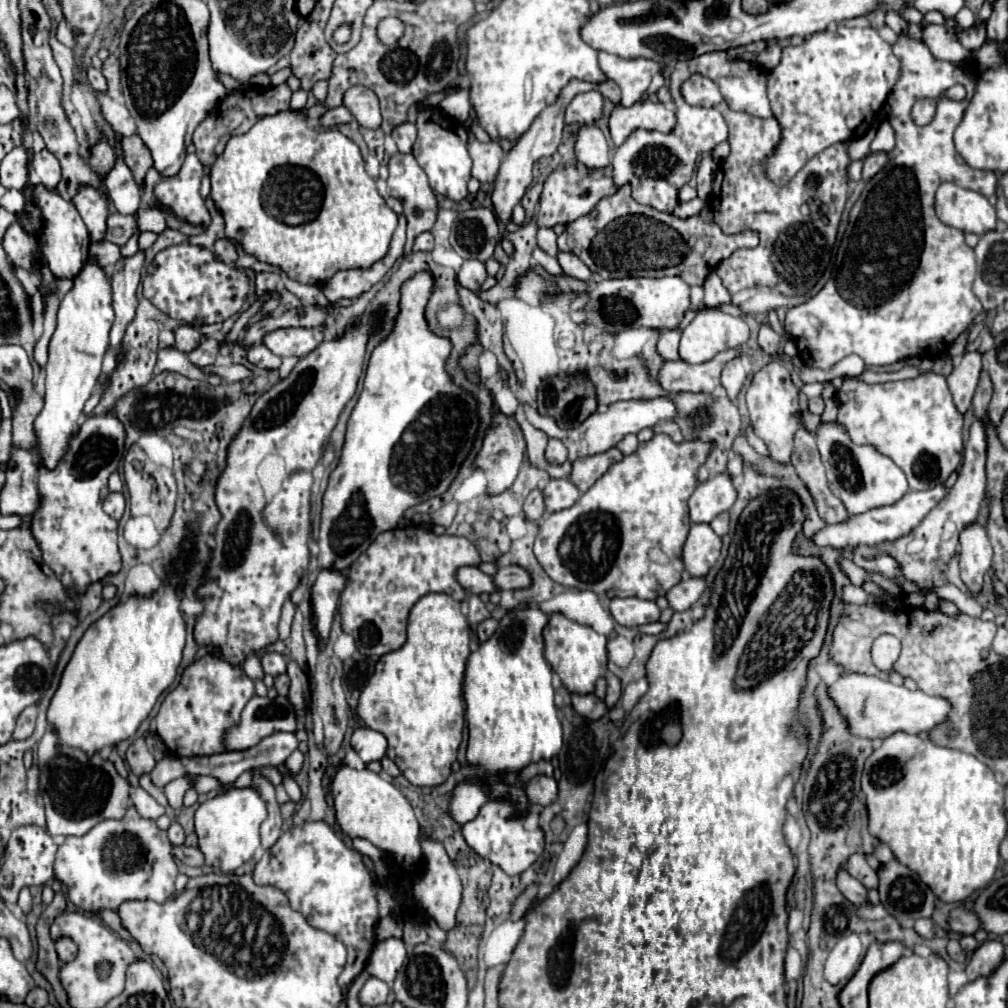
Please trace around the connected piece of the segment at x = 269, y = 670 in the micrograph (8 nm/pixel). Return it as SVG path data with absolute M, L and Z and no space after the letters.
M270 652L270 654L264 654L260 658L262 662L262 668L266 674L270 676L278 676L278 674L284 674L286 672L286 658L278 652Z

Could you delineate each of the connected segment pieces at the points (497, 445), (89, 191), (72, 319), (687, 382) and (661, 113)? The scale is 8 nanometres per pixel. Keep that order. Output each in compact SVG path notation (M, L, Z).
M504 414L496 416L496 428L490 428L484 436L476 466L488 474L488 492L500 494L512 486L524 456L524 436L514 418Z
M80 188L80 192L72 198L72 204L88 226L90 240L102 242L106 234L106 220L110 216L108 194L104 194L100 188Z
M90 256L80 274L74 278L74 286L60 302L58 326L50 340L48 364L44 366L46 398L34 428L38 434L38 456L46 468L54 468L58 464L58 460L68 452L70 436L78 432L78 420L82 416L84 402L90 398L92 388L100 376L112 322L112 282L108 272L96 262L94 256Z
M736 348L732 350L724 350L720 354L716 354L712 360L702 362L702 364L688 364L684 360L680 362L666 362L660 370L660 384L672 392L712 392L718 384L720 384L720 372L724 368L724 364L728 364L730 360L738 358L740 352Z
M636 102L628 108L616 106L610 112L610 134L612 142L620 146L636 128L646 130L658 130L658 132L670 132L676 124L676 114L660 102Z

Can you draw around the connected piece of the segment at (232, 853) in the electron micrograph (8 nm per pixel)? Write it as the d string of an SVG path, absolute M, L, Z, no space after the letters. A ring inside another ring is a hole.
M230 786L218 796L200 804L200 808L196 810L196 834L198 848L204 852L206 864L224 874L232 874L236 868L248 862L260 848L260 824L266 820L266 816L266 802L252 786Z

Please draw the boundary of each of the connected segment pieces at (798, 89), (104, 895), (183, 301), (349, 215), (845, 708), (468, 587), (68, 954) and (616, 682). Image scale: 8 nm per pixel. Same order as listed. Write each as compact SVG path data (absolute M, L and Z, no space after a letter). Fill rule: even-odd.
M838 24L838 28L836 28L834 32L828 32L828 30L816 32L816 34L808 36L800 46L788 46L788 48L784 48L784 50L782 50L782 60L780 60L780 64L768 72L768 96L770 96L770 104L772 104L774 116L778 118L778 122L780 122L780 126L782 126L782 142L778 144L778 148L774 150L774 154L768 156L768 166L766 166L766 170L768 170L770 180L776 182L778 186L784 186L784 184L790 182L790 178L792 178L810 158L814 158L816 154L820 154L820 152L826 150L828 146L832 146L832 144L836 144L836 142L850 142L850 140L862 136L862 134L868 130L868 126L874 122L878 110L884 106L884 102L886 102L892 86L894 86L896 80L898 80L898 76L900 76L900 60L892 54L892 46L890 46L888 42L884 42L874 28L848 28L848 26L844 26L844 24Z
M134 806L128 808L126 816L122 820L102 820L96 824L88 834L84 836L68 836L66 842L58 848L56 862L54 862L54 872L56 878L66 886L68 900L90 914L96 914L100 908L110 908L118 910L118 906L126 900L154 900L154 902L164 902L170 896L174 896L174 880L176 874L152 874L154 872L154 862L162 856L170 856L172 844L168 840L168 834L164 830L156 828L154 820L142 818Z
M184 242L168 246L154 256L154 260L146 268L142 286L144 296L158 310L190 326L202 326L224 322L226 318L238 314L248 298L250 280L246 272L236 268L234 264L224 264L216 260L214 252Z
M286 110L286 112L278 112L274 116L264 116L246 134L232 136L228 140L228 144L226 144L226 150L218 156L218 160L212 166L210 182L212 182L212 200L214 200L216 208L220 210L220 214L226 220L226 236L236 240L244 248L244 252L248 252L250 256L258 258L260 262L266 262L266 264L272 264L272 266L280 268L290 280L296 280L300 284L322 286L326 280L330 280L340 270L370 268L374 262L378 262L378 260L382 260L386 256L390 240L392 240L392 234L394 234L394 230L398 226L398 214L378 194L376 182L364 170L364 160L362 160L360 148L352 140L348 140L344 134L334 130L334 128L320 130L320 132L308 128L306 126L306 112Z
M842 674L834 684L828 686L828 694L836 708L840 710L840 716L844 716L848 732L870 740L886 738L898 730L908 734L928 732L930 728L946 720L950 710L948 700L940 696L928 696L922 690L912 692L906 686L896 686L888 680L864 674Z
M464 566L456 572L456 578L458 582L464 586L466 592L472 592L472 594L482 594L482 592L498 592L496 584L494 584L494 578L484 574L480 568L476 566Z
M60 936L60 938L56 940L56 952L58 952L58 958L66 964L66 962L70 962L70 960L76 958L78 948L76 948L76 944L74 944L72 938L68 938L68 936Z
M608 674L606 676L606 680L608 680L608 692L606 692L606 706L608 708L612 708L618 700L620 700L620 694L622 694L622 684L620 684L620 678L618 676L614 676L614 674Z

